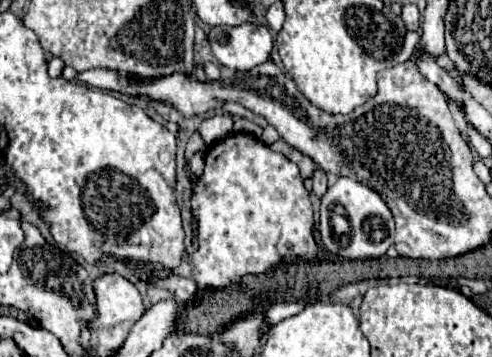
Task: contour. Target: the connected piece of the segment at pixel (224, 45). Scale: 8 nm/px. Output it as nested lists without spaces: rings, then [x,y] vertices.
[[[249,21],[237,27],[211,27],[207,39],[217,61],[233,71],[249,71],[265,63],[273,47],[269,29]]]

